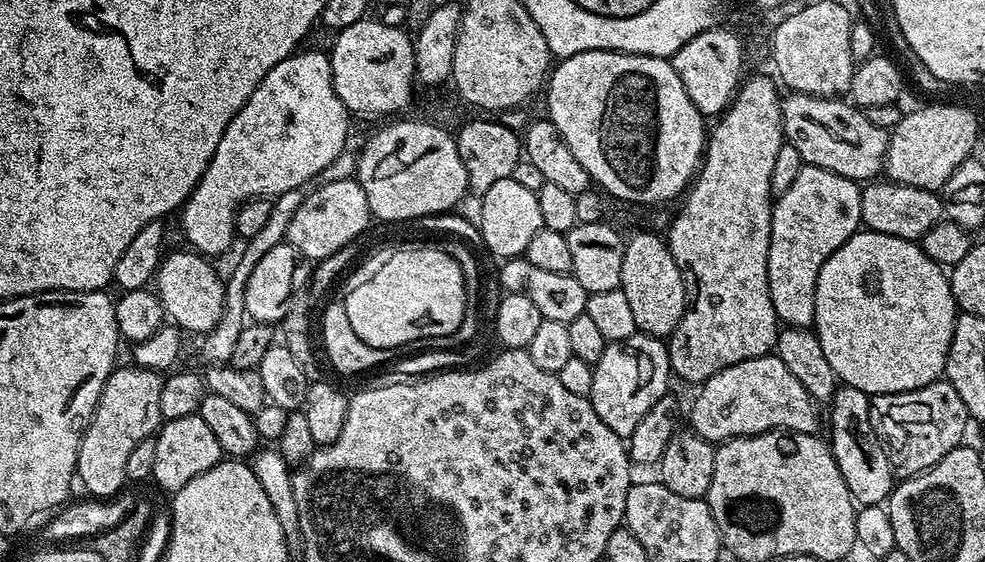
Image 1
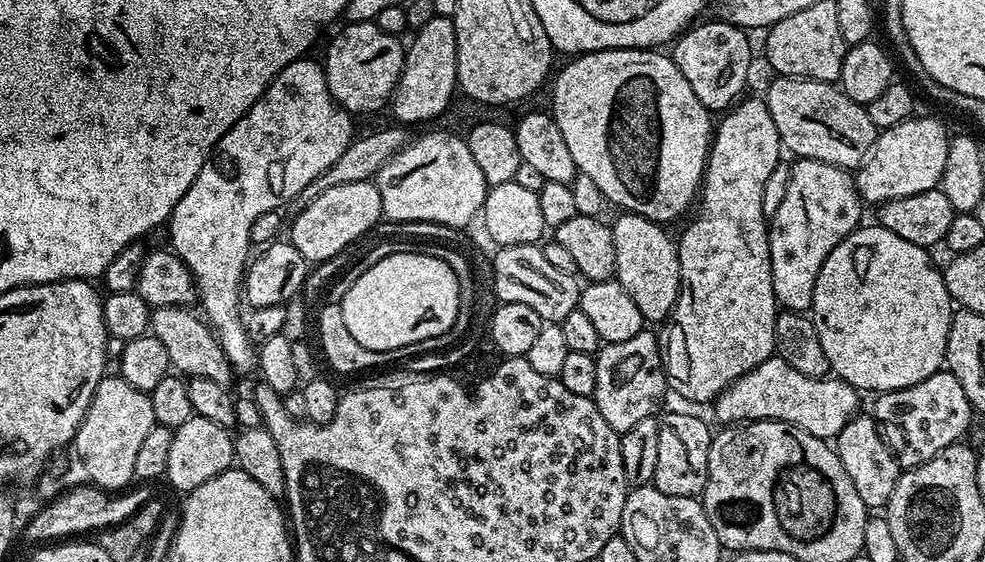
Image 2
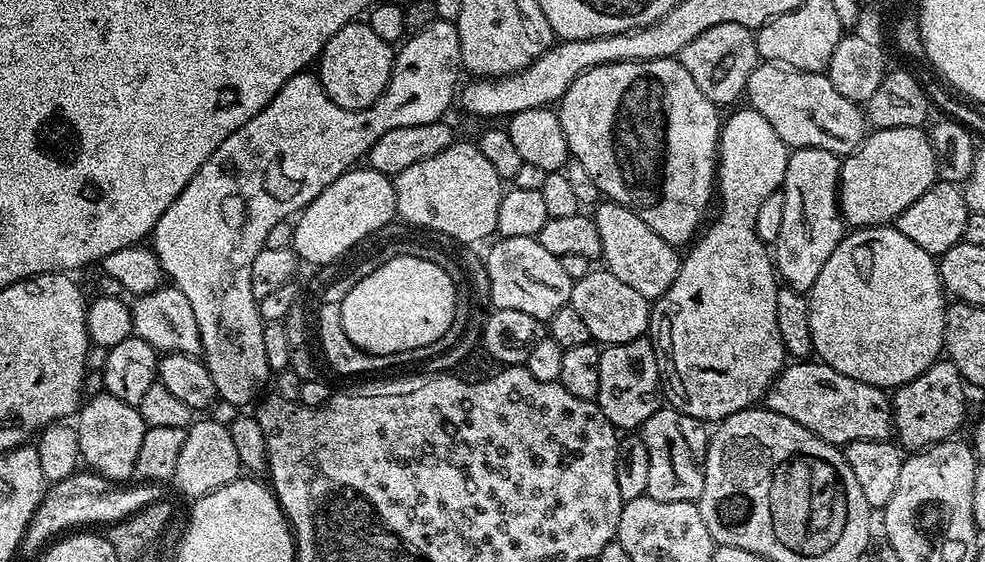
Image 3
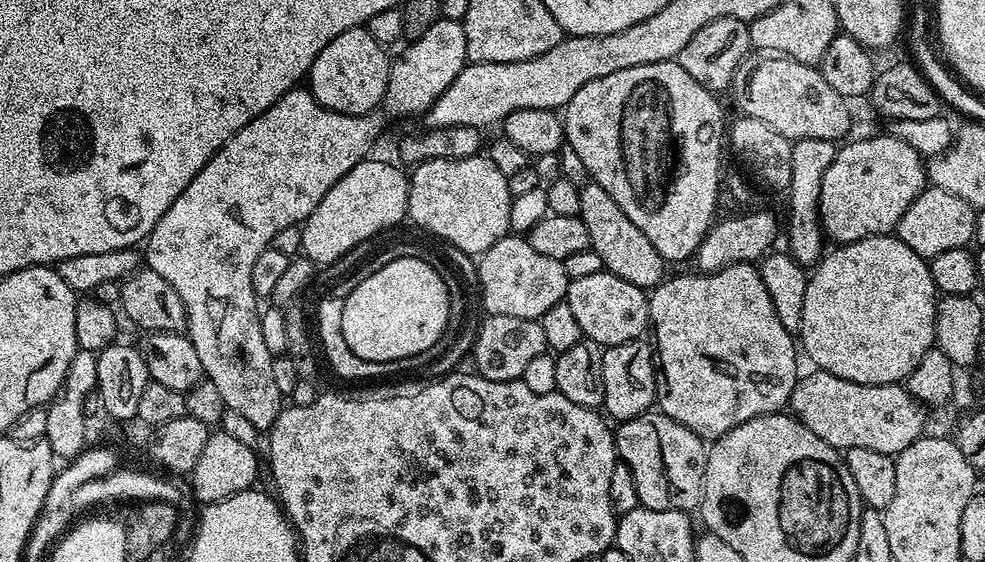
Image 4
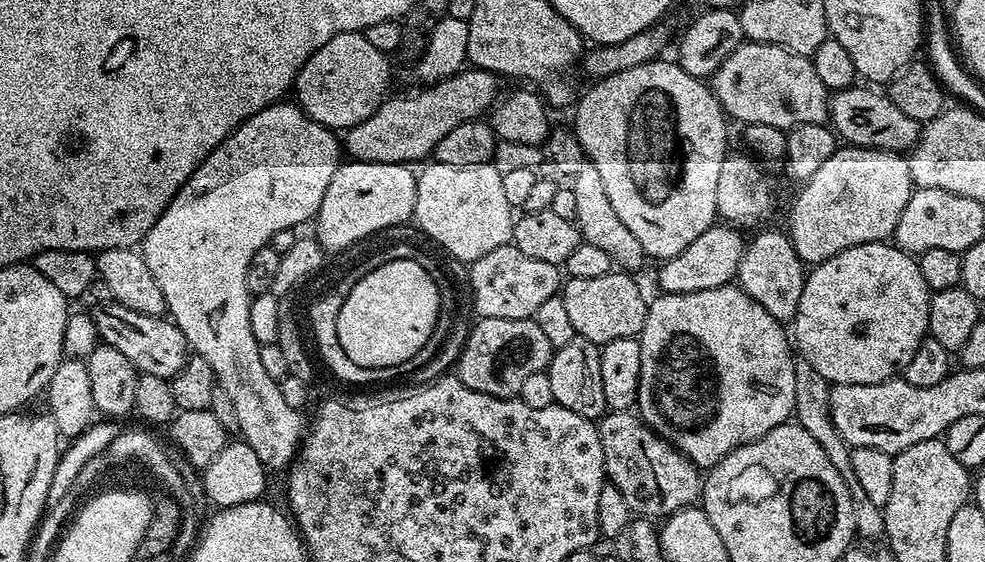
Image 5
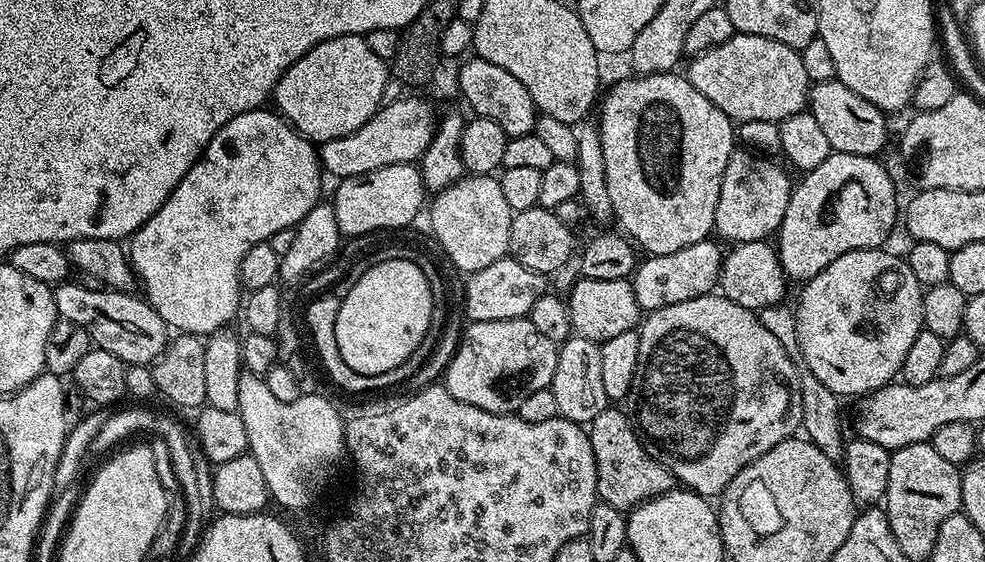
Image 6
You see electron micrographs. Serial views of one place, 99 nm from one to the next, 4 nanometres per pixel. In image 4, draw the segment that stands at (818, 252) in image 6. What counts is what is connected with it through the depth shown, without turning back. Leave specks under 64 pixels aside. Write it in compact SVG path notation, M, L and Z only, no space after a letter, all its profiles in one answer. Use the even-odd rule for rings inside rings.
M885 134L847 144L837 147L834 162L830 162L822 178L820 195L820 226L824 230L825 237L829 241L836 240L832 242L837 245L895 233L896 223L902 218L902 214L906 214L910 202L914 202L914 198L918 198L918 194L926 187L925 157L921 156L919 150L908 141Z

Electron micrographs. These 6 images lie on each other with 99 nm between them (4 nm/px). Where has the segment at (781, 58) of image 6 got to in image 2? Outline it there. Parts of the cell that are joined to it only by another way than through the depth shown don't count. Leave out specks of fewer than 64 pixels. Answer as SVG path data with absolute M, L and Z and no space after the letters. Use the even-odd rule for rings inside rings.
M777 75L776 81L768 88L766 103L770 110L770 118L774 118L774 126L778 126L781 145L793 152L793 157L801 160L817 160L833 164L839 168L855 170L868 157L872 143L878 135L877 126L871 121L865 105L851 100L844 89L826 80L806 80Z

